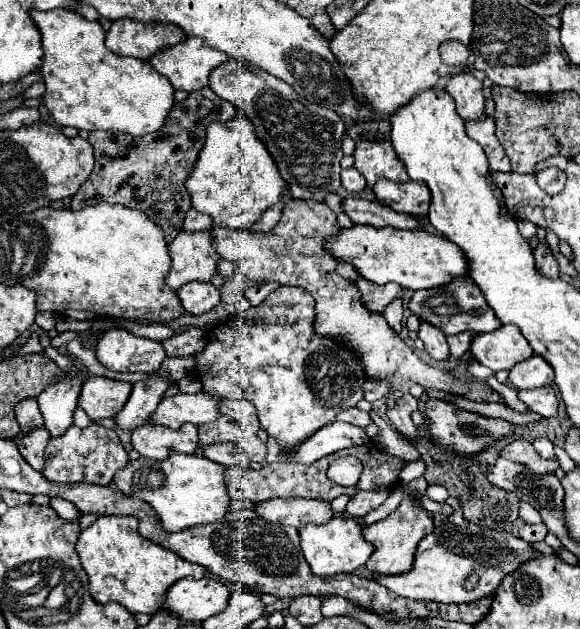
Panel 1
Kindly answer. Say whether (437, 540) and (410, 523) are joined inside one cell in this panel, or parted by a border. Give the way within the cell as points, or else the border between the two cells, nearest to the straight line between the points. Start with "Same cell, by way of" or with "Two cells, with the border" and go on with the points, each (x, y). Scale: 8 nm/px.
Two cells, with the border (374, 576), (401, 575), (408, 573), (409, 570), (414, 568), (417, 546), (424, 537), (427, 537), (435, 529), (434, 515)

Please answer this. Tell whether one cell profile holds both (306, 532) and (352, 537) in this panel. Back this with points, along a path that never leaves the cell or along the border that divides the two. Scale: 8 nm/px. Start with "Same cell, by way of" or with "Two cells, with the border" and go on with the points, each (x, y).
Same cell, by way of (337, 543)

